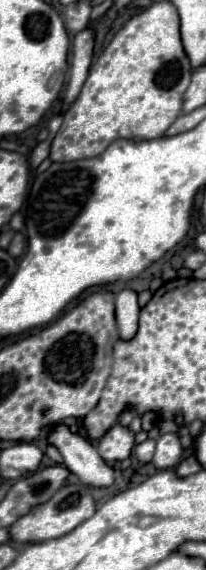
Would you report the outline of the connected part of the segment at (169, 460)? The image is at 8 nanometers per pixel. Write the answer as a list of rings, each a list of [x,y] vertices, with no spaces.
[[[175,432],[161,434],[159,440],[157,440],[157,450],[155,450],[155,456],[153,456],[153,464],[161,470],[163,468],[175,468],[181,454],[183,454],[183,448],[181,448],[181,442],[179,442],[179,436]]]

